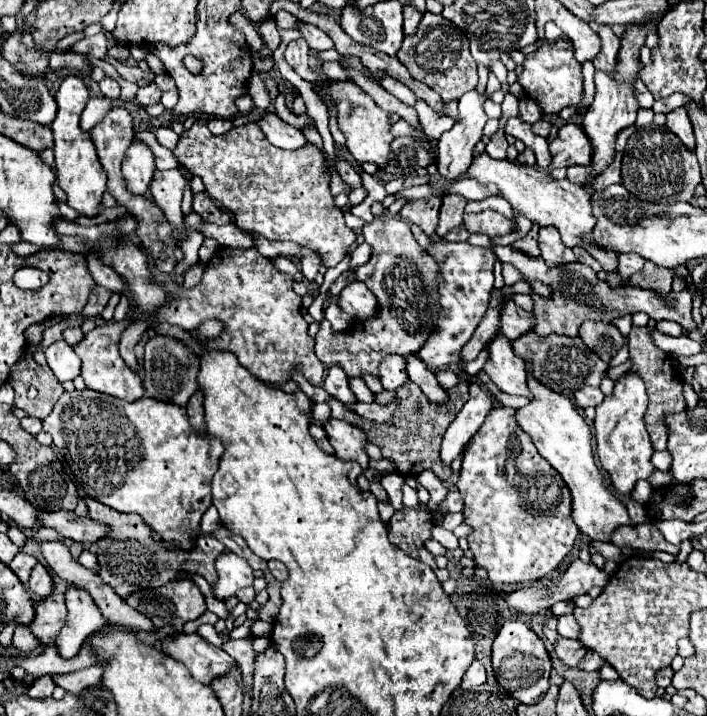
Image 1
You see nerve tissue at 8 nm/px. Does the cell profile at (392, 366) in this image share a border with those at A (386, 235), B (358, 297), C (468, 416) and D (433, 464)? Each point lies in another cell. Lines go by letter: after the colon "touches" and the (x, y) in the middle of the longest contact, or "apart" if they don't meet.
A: touches (384, 358)
B: apart
C: apart
D: touches (401, 385)

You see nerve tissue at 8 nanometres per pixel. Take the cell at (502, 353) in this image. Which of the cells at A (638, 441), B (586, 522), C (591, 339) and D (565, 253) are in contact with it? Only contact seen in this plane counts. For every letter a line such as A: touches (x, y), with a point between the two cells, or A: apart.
A: apart
B: touches (526, 379)
C: apart
D: apart

